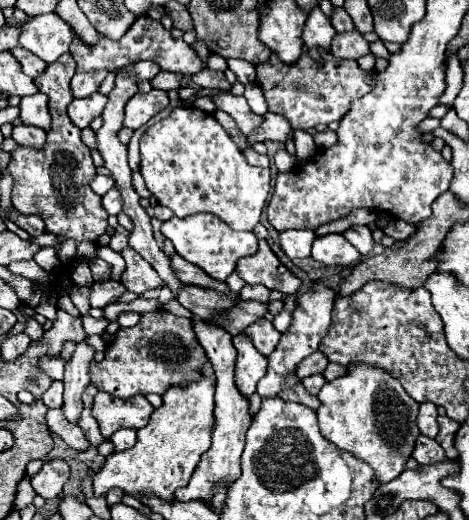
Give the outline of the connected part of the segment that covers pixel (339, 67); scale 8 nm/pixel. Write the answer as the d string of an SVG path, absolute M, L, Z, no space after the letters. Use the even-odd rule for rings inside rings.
M308 52L296 64L282 64L276 54L270 56L266 64L256 66L256 74L260 86L264 90L264 98L268 102L270 112L282 114L292 124L292 130L302 128L310 130L318 124L332 124L338 122L344 112L352 106L352 100L360 100L360 96L372 90L376 82L376 72L366 72L352 60L336 60L336 56L322 52L324 62L314 62Z

